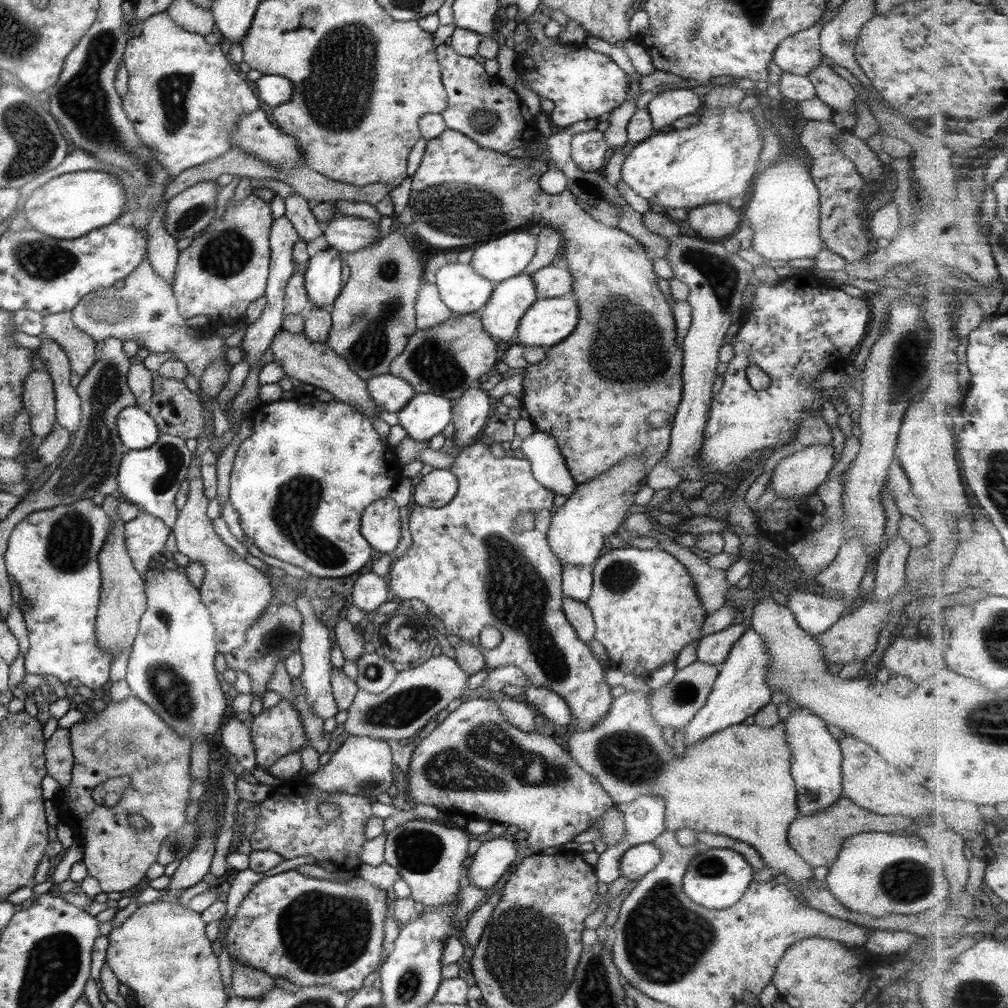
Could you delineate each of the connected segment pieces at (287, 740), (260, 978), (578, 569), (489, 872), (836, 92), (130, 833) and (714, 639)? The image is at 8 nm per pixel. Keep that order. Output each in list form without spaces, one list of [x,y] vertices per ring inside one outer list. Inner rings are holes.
[[[284,700],[255,716],[250,730],[257,766],[266,772],[278,758],[309,744],[298,711]]]
[[[233,962],[231,990],[234,996],[254,998],[266,994],[275,984],[273,976],[244,963]]]
[[[592,565],[563,566],[562,583],[564,596],[587,603],[593,588]]]
[[[501,836],[485,842],[474,854],[473,863],[469,864],[467,883],[490,890],[518,858],[516,841],[517,837]]]
[[[824,63],[818,64],[807,77],[815,87],[816,97],[830,106],[833,112],[849,112],[858,118],[855,98],[857,94],[852,86],[840,78],[832,68]]]
[[[133,695],[126,700],[122,700],[122,702],[111,702],[107,701],[107,706],[103,710],[93,711],[90,708],[86,707],[85,715],[82,717],[80,721],[75,723],[69,729],[69,737],[71,742],[71,749],[73,750],[73,769],[72,769],[72,778],[70,782],[66,786],[61,786],[61,789],[58,792],[58,795],[54,798],[54,802],[61,814],[61,820],[64,824],[68,825],[72,833],[74,833],[75,837],[78,837],[80,841],[82,841],[84,850],[83,857],[81,862],[87,866],[87,874],[88,876],[92,876],[92,878],[96,878],[98,880],[101,889],[103,892],[124,892],[125,890],[131,890],[136,885],[140,884],[141,880],[144,880],[146,877],[146,872],[148,872],[148,868],[157,862],[157,858],[159,855],[159,850],[161,849],[161,845],[166,840],[166,837],[170,835],[170,833],[180,830],[181,826],[184,826],[184,823],[187,821],[187,808],[189,800],[191,799],[191,786],[193,785],[193,778],[191,777],[191,741],[188,739],[184,739],[181,736],[178,736],[178,733],[175,730],[172,730],[168,724],[166,724],[158,714],[156,714],[155,710],[148,707],[148,705],[144,704],[144,702],[140,701],[138,698]],[[126,774],[126,776],[130,776],[131,783],[129,784],[129,788],[124,791],[121,799],[114,806],[107,807],[106,805],[98,805],[94,799],[92,799],[92,791],[98,784],[108,780],[108,778],[122,776]],[[137,814],[138,816],[143,816],[149,824],[146,832],[136,832],[136,830],[132,830],[133,828],[130,826],[129,818],[133,815]]]
[[[739,623],[710,636],[703,636],[696,646],[697,660],[711,665],[723,664],[746,630],[746,624]]]

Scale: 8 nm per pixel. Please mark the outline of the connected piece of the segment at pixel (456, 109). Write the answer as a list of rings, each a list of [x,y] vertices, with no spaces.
[[[446,43],[435,48],[441,71],[441,82],[446,90],[448,107],[441,114],[446,127],[464,134],[470,140],[474,140],[481,148],[488,148],[498,153],[507,154],[515,148],[523,148],[526,144],[534,142],[540,132],[538,130],[535,116],[530,114],[528,106],[522,101],[520,96],[507,88],[498,76],[489,76],[482,63],[478,63],[473,57],[458,54]]]

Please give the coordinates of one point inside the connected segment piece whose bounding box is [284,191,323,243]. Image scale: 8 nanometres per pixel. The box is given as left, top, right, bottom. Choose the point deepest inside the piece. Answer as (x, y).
(298, 210)

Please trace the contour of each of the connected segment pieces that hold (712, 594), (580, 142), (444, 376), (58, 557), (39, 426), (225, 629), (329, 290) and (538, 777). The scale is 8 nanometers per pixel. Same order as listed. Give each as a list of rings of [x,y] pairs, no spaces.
[[[653,532],[650,536],[658,540],[658,548],[676,557],[676,560],[688,570],[688,574],[694,580],[696,594],[708,614],[715,613],[727,602],[726,593],[731,585],[726,580],[726,570],[711,568],[704,559],[698,558],[688,548],[672,542],[669,533]]]
[[[603,127],[575,134],[571,142],[571,158],[584,172],[599,172],[606,163],[608,146]]]
[[[472,313],[455,315],[426,330],[417,331],[408,339],[405,350],[392,360],[390,374],[399,376],[412,385],[415,394],[430,393],[436,396],[443,396],[452,400],[459,399],[468,389],[478,387],[479,378],[492,370],[498,362],[498,340],[494,340],[485,330],[481,319],[474,317]]]
[[[92,499],[32,512],[13,529],[4,562],[7,574],[13,576],[20,588],[22,602],[26,602],[28,606],[23,613],[30,638],[29,649],[25,654],[26,675],[52,674],[62,683],[70,681],[77,684],[84,694],[107,688],[112,658],[109,652],[103,652],[97,645],[96,616],[102,588],[99,554],[110,529],[111,522],[107,512]]]
[[[32,371],[25,380],[23,406],[30,412],[31,428],[37,441],[50,434],[57,423],[53,380],[46,371]]]
[[[210,362],[199,376],[200,390],[199,401],[209,421],[204,430],[197,438],[197,448],[191,458],[188,469],[187,481],[189,482],[188,496],[184,508],[179,512],[175,527],[172,532],[177,540],[178,552],[188,556],[190,562],[200,562],[205,568],[204,582],[199,589],[202,604],[210,611],[210,618],[216,627],[217,652],[228,654],[241,647],[246,642],[246,632],[256,620],[260,620],[260,614],[266,606],[271,604],[273,598],[270,578],[262,571],[242,560],[234,550],[226,545],[216,534],[212,526],[212,520],[206,515],[209,500],[204,494],[203,476],[201,473],[201,458],[205,452],[210,450],[210,440],[215,437],[213,426],[212,409],[210,409],[211,398],[216,398],[223,387],[227,384],[232,366],[222,362]]]
[[[329,247],[310,257],[305,269],[305,289],[310,306],[330,306],[342,287],[342,261],[344,255]]]
[[[476,698],[476,700],[466,700],[460,704],[453,712],[449,712],[444,721],[422,739],[418,746],[414,749],[409,764],[408,773],[405,773],[409,780],[410,800],[418,804],[431,804],[442,812],[451,812],[453,818],[462,819],[463,821],[474,817],[482,817],[491,820],[494,824],[508,824],[518,826],[520,837],[525,838],[528,845],[535,852],[547,853],[556,851],[559,846],[574,840],[577,835],[591,828],[591,824],[596,822],[611,806],[614,806],[612,798],[610,798],[600,783],[591,774],[588,774],[579,764],[574,762],[571,754],[558,744],[555,736],[545,736],[536,731],[524,732],[523,729],[516,728],[514,724],[510,724],[504,716],[502,716],[500,708],[496,706],[494,700],[484,700],[484,698]]]

